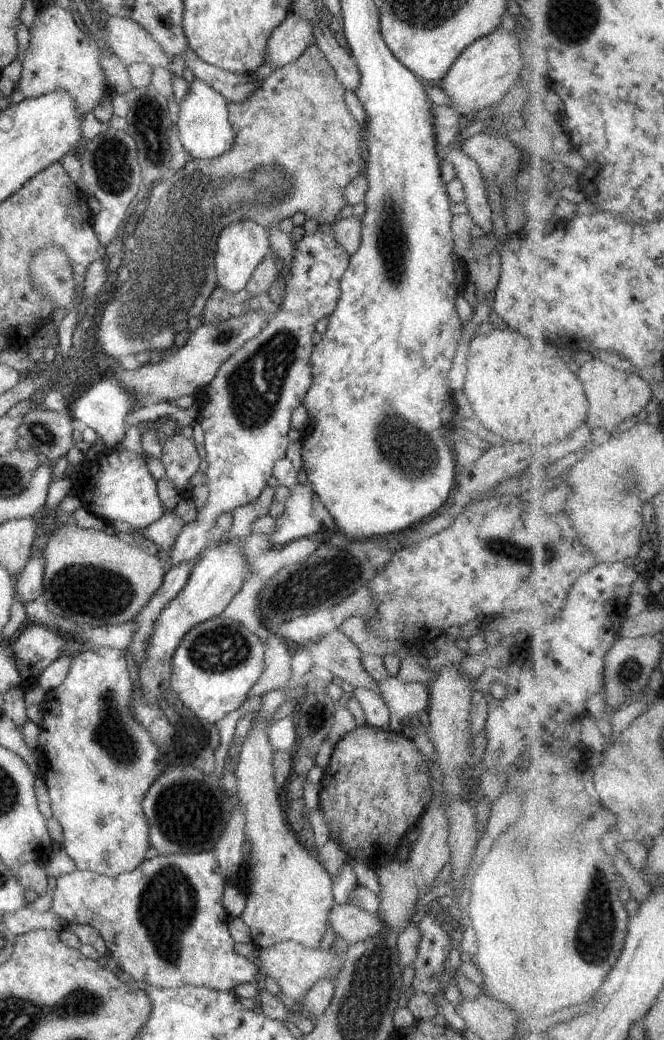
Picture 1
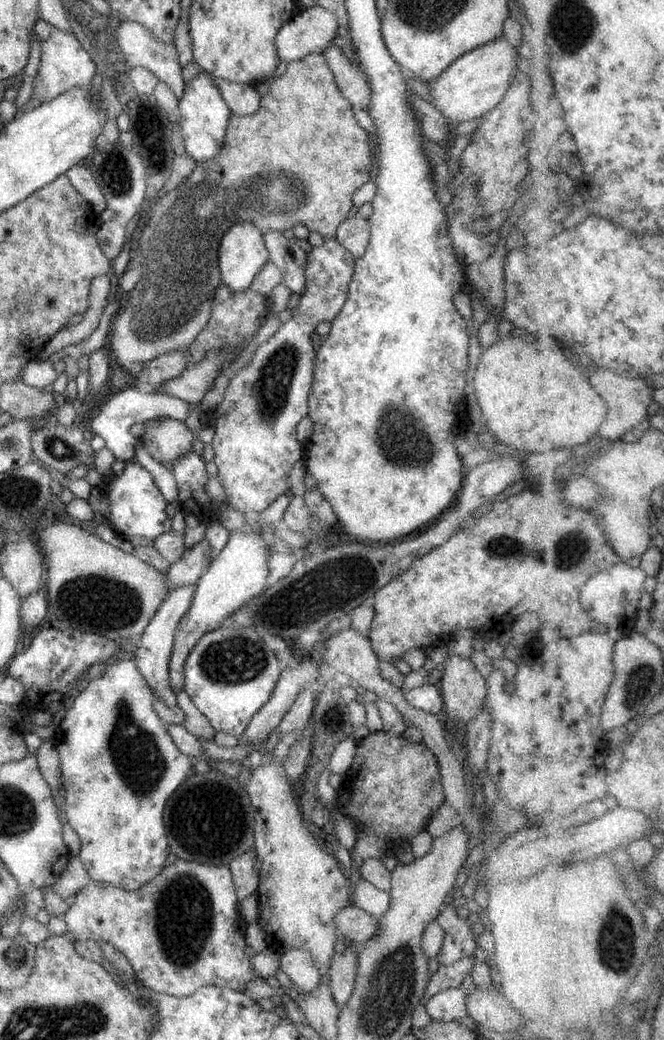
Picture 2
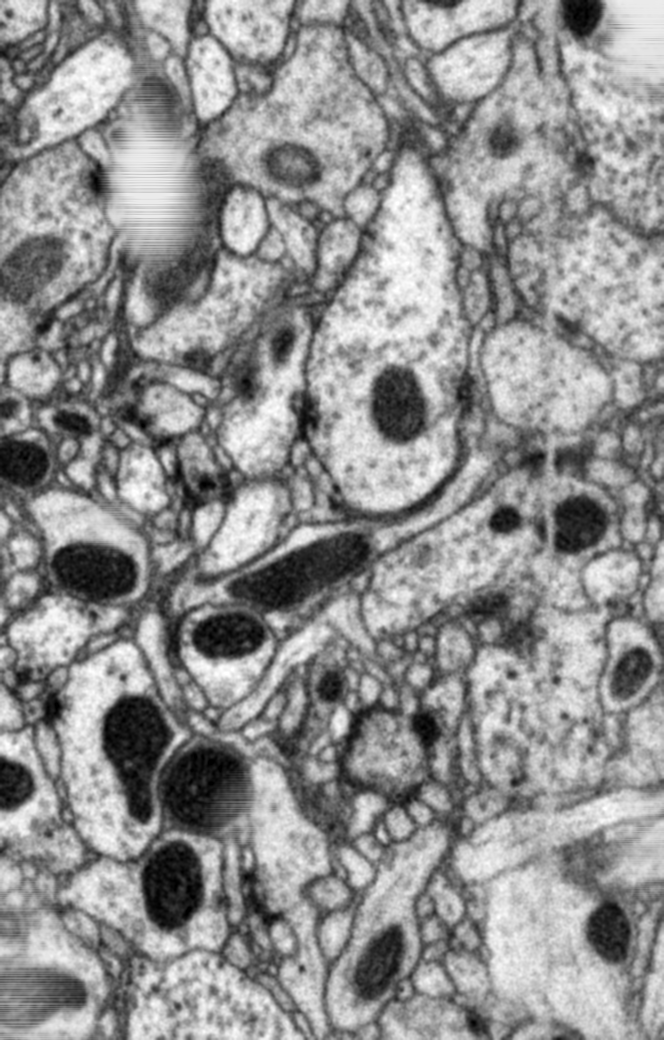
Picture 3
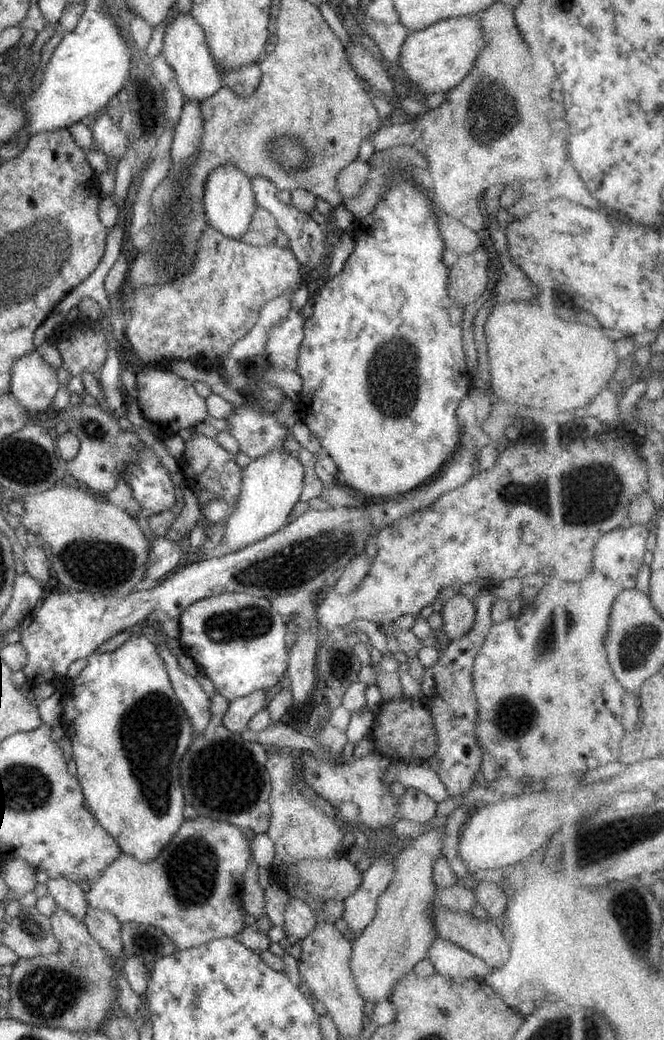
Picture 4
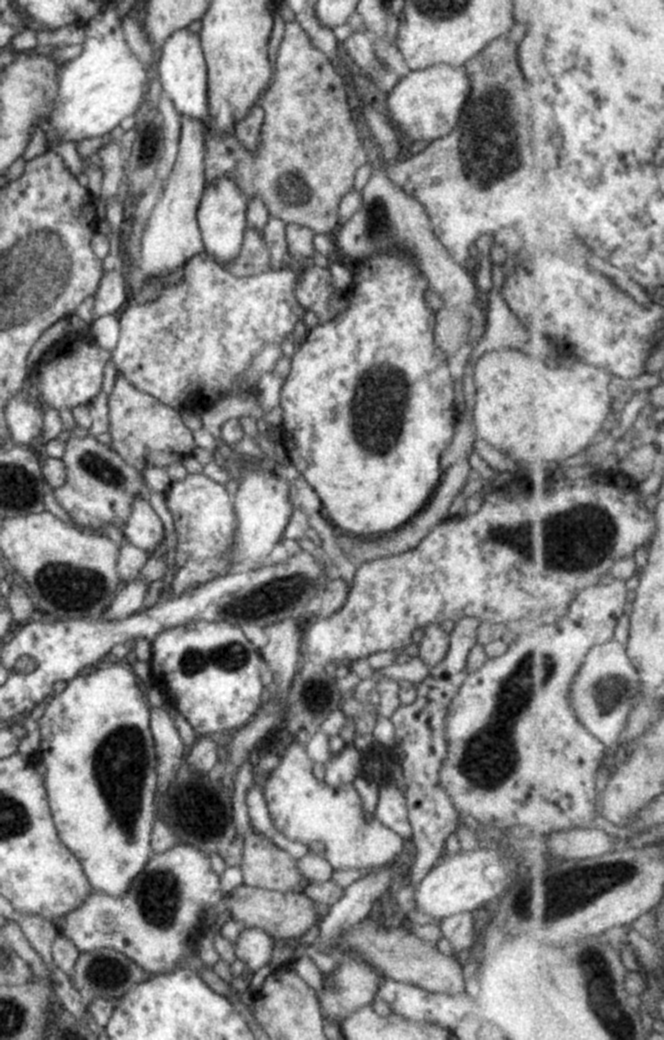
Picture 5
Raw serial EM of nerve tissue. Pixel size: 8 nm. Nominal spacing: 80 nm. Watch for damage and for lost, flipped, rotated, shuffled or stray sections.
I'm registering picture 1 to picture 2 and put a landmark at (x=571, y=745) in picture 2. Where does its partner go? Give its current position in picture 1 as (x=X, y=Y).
(x=555, y=744)

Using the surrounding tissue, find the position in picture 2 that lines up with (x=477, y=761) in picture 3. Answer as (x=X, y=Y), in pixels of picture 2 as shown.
(x=483, y=784)

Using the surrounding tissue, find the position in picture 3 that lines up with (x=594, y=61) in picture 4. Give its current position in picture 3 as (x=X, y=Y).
(x=608, y=88)

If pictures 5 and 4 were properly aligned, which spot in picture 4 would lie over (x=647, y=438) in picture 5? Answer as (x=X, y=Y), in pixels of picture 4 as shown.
(x=659, y=388)

